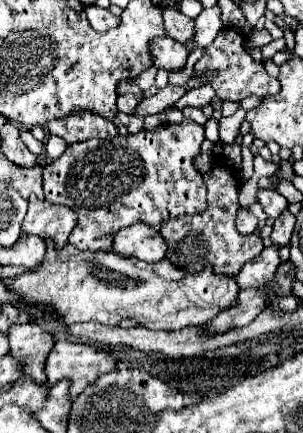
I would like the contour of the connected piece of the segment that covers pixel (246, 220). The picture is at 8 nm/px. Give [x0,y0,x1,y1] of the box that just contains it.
[237,208,257,234]

